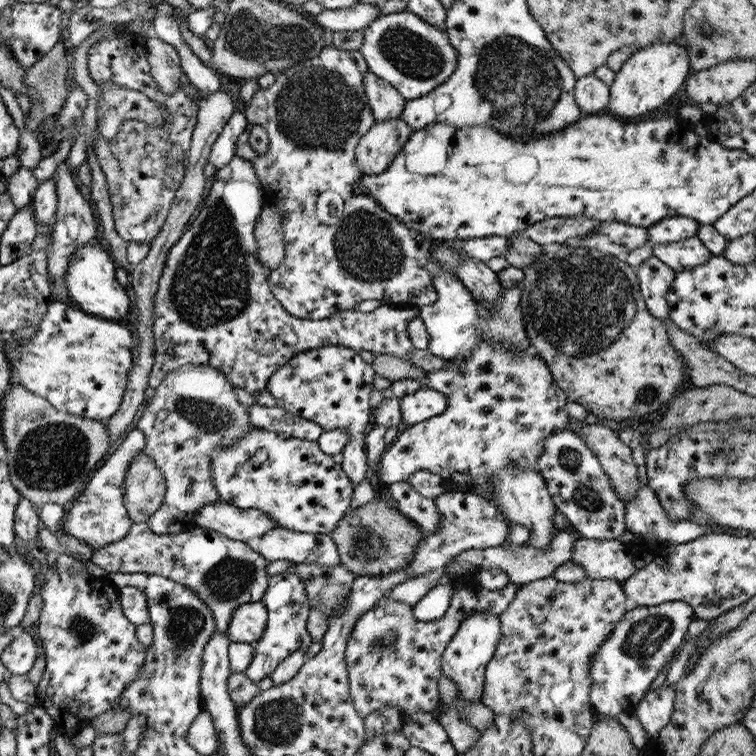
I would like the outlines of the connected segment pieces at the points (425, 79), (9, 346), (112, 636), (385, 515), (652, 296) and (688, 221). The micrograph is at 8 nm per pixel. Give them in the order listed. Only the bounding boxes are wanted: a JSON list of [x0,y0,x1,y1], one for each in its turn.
[[359,10,457,101],[6,300,134,422],[36,554,147,737],[330,497,426,576],[635,255,676,321],[646,216,702,244]]

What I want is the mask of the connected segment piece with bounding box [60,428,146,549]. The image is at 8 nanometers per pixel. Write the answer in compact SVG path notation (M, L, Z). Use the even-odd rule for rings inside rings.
M134 429L126 434L126 439L116 452L108 458L84 484L83 489L72 501L71 507L60 524L60 531L90 544L92 549L100 549L110 543L122 540L133 525L123 503L123 482L131 460L146 446L144 433Z

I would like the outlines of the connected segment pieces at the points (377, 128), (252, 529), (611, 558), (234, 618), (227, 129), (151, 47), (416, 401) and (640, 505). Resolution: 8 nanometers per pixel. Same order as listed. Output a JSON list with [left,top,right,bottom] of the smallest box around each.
[[356,118,414,176],[195,501,278,542],[572,538,637,582],[227,601,267,645],[209,117,246,170],[144,37,180,95],[400,386,448,428],[625,485,722,545]]

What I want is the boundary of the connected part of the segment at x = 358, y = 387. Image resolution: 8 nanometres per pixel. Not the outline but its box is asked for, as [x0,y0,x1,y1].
[267,345,375,486]

